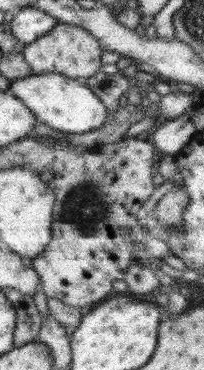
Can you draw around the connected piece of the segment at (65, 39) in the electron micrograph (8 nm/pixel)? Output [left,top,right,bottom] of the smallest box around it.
[21,22,102,82]

